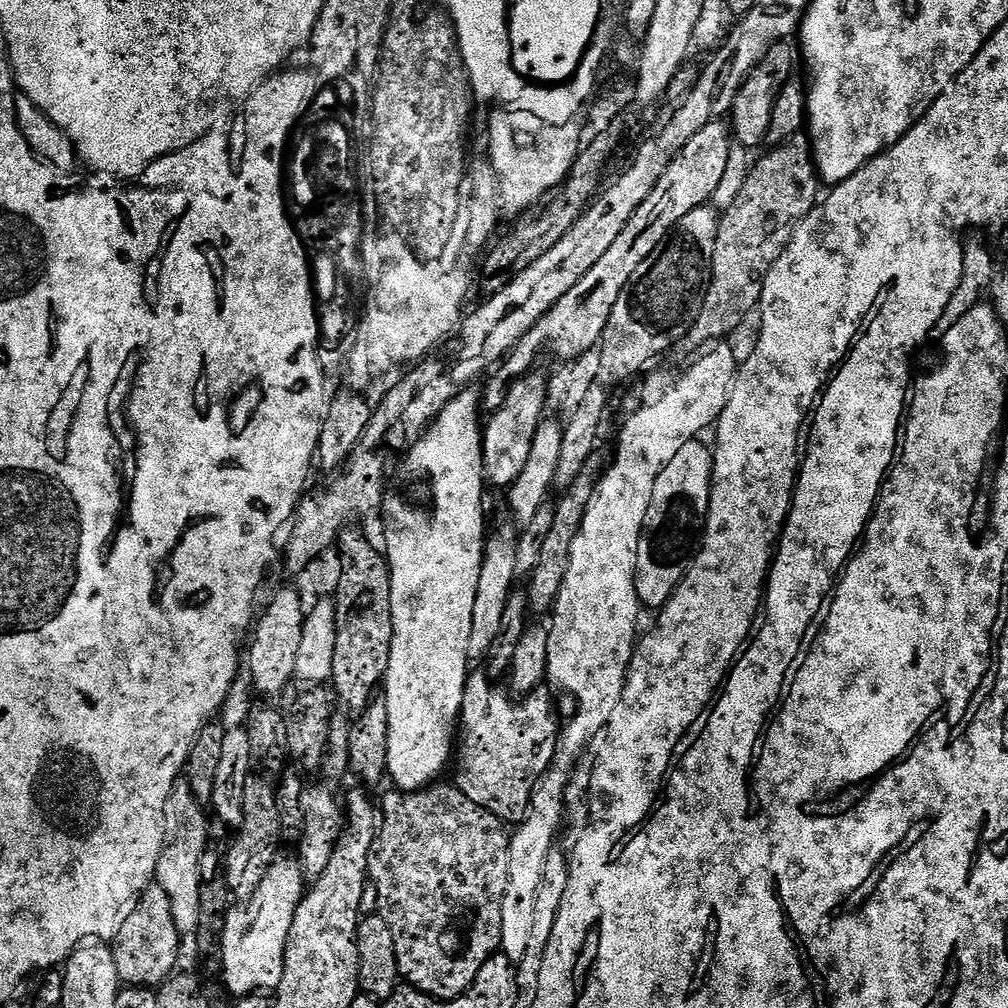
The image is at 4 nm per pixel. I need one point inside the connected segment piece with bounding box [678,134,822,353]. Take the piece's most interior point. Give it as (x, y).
(779, 192)

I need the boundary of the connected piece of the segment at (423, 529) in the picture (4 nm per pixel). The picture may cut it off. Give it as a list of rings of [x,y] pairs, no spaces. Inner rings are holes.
[[[472,390],[460,391],[456,397],[442,409],[439,416],[428,425],[420,439],[409,447],[410,452],[402,464],[402,472],[408,479],[416,482],[424,480],[427,477],[430,478],[433,508],[415,508],[414,505],[402,500],[398,502],[385,500],[379,509],[381,515],[384,514],[385,545],[383,544],[383,547],[386,549],[388,573],[390,573],[390,614],[392,615],[392,645],[390,646],[388,670],[382,681],[382,697],[388,707],[389,714],[387,775],[390,777],[390,780],[392,778],[393,782],[396,783],[393,785],[395,785],[397,789],[406,792],[419,792],[420,789],[429,787],[433,782],[441,779],[440,771],[442,771],[447,764],[449,767],[450,757],[454,752],[454,733],[458,728],[464,688],[468,684],[470,675],[470,668],[468,668],[470,659],[467,654],[467,647],[469,645],[470,626],[473,617],[474,596],[477,593],[479,572],[482,570],[486,535],[484,536],[483,531],[485,529],[483,527],[469,520],[464,520],[464,516],[468,516],[468,512],[486,512],[486,502],[484,502],[486,481],[484,476],[483,446],[481,444],[482,418],[480,420],[480,412],[482,413],[481,397],[477,395],[477,393],[475,396]]]

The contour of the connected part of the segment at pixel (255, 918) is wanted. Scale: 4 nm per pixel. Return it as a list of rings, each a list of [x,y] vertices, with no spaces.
[[[278,859],[267,865],[265,876],[250,899],[229,907],[224,918],[224,930],[219,933],[222,981],[232,998],[264,994],[279,988],[282,982],[286,942],[294,914],[306,891],[306,875],[299,859]]]

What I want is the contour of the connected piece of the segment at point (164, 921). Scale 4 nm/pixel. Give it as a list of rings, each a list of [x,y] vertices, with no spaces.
[[[157,884],[151,885],[112,941],[110,953],[118,980],[131,987],[159,987],[176,970],[174,968],[180,954],[180,940],[182,934],[173,922],[173,912],[166,892]]]

